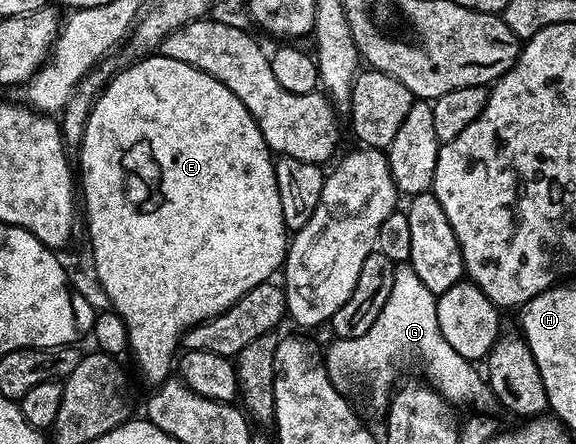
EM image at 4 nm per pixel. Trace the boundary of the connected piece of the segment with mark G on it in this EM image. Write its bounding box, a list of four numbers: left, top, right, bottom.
[325,263,501,414]

